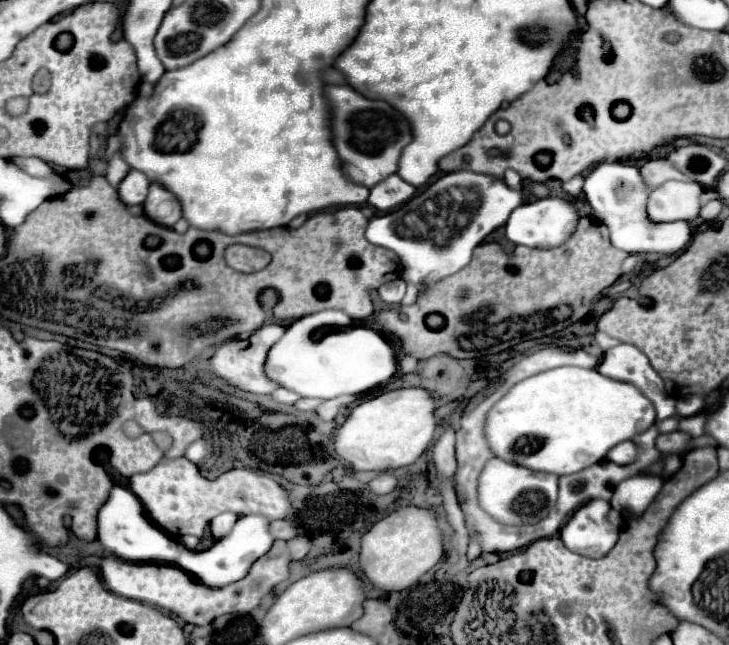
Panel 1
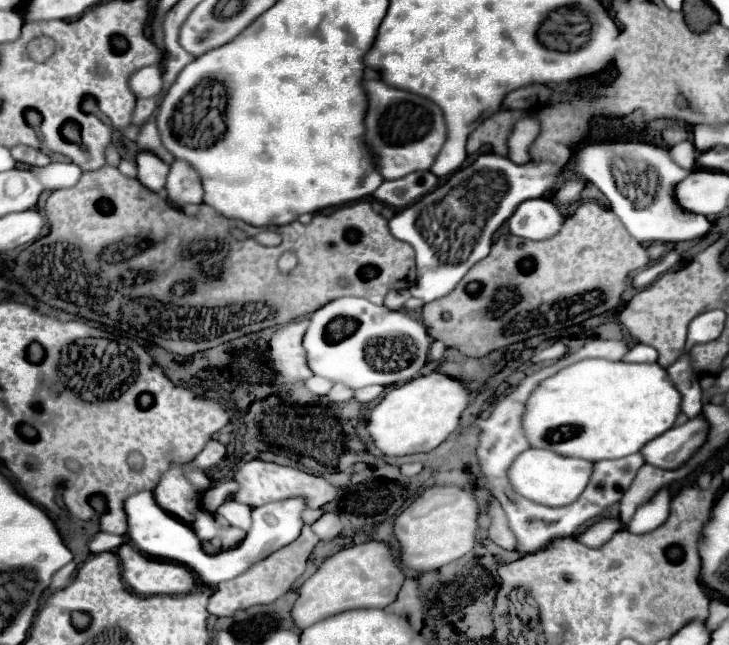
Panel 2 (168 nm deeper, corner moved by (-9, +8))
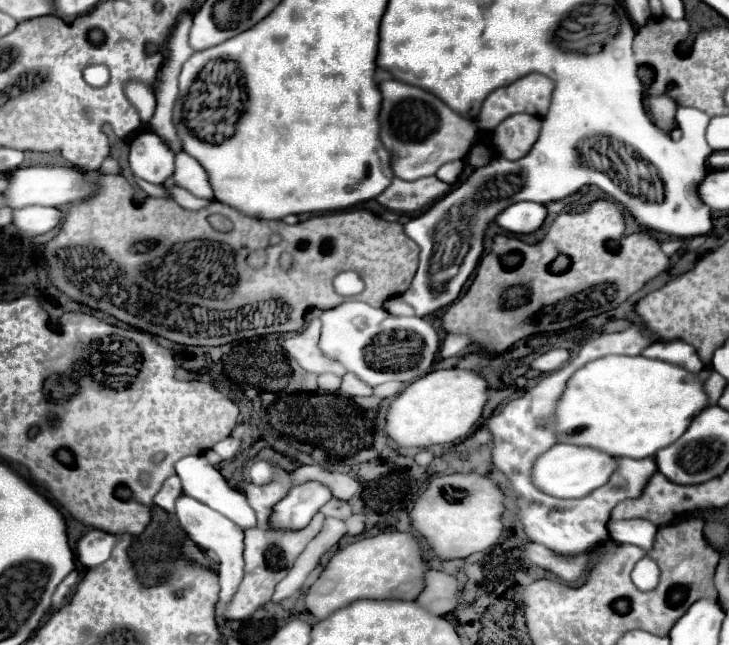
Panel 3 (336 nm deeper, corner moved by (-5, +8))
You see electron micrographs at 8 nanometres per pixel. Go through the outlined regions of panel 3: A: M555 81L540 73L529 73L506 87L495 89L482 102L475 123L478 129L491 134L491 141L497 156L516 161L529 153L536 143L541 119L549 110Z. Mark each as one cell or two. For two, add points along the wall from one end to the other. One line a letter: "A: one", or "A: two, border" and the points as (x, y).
A: two, border (541, 118), (527, 113), (511, 114), (504, 118), (490, 133)

